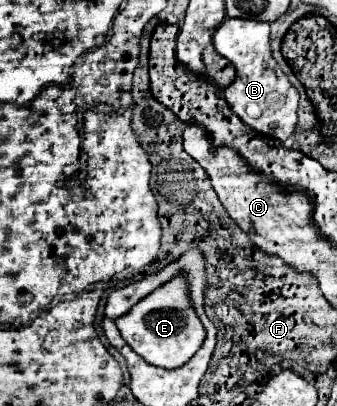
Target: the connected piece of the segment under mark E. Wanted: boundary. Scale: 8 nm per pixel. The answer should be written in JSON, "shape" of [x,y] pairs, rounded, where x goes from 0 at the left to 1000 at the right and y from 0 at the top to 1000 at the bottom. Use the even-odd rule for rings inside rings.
{"shape":[[[543,680],[466,709],[436,739],[418,739],[389,759],[389,768],[341,788],[365,837],[448,901],[472,906],[531,906],[567,887],[567,877],[602,847],[602,798],[579,778],[579,764],[555,744],[555,695]]]}

